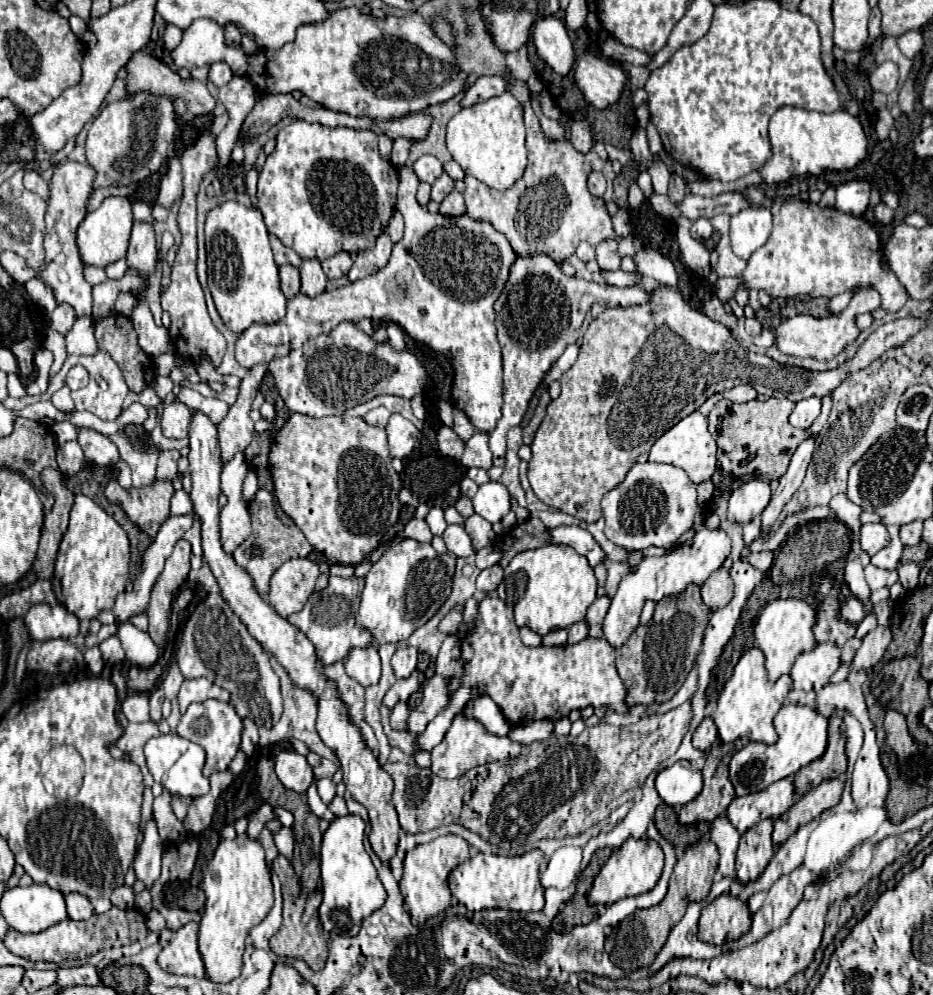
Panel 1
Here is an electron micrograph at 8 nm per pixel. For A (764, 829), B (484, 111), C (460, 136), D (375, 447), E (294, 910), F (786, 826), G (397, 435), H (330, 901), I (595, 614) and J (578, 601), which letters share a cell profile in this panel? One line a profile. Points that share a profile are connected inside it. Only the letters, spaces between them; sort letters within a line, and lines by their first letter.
A
B C
D
E
F
G
H
I
J

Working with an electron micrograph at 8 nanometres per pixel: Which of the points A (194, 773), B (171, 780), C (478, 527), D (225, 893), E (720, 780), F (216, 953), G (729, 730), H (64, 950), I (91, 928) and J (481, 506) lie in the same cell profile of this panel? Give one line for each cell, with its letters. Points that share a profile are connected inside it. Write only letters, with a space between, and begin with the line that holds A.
A B
C
D F
E
G
H I
J

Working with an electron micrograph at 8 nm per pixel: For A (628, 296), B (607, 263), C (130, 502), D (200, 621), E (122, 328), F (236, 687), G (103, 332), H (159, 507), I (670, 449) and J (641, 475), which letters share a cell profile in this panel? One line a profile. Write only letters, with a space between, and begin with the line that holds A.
A
B
C H
D F
E G
I
J

